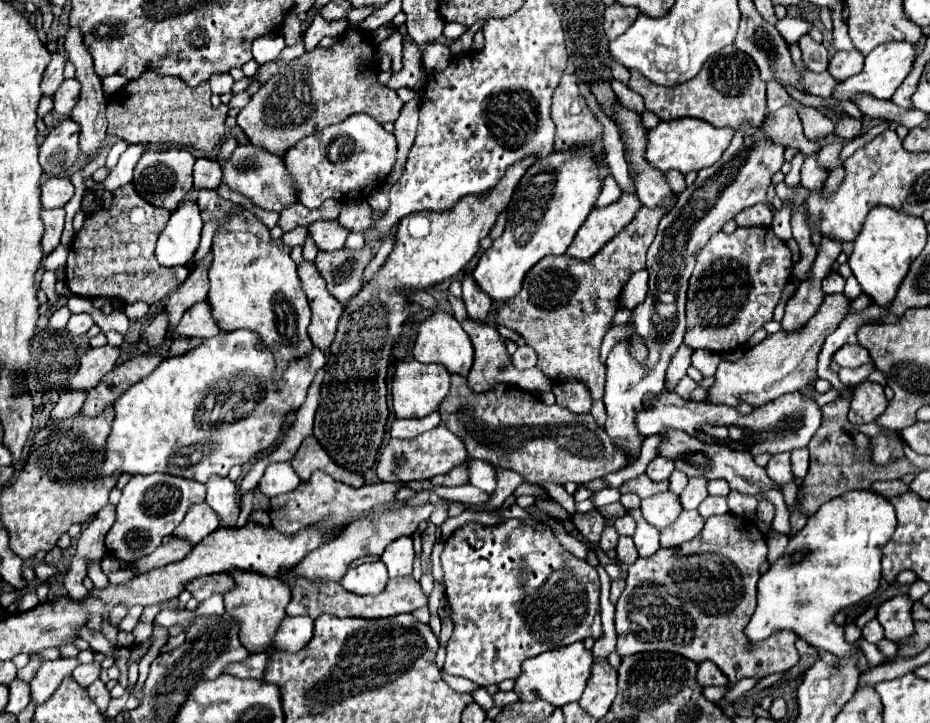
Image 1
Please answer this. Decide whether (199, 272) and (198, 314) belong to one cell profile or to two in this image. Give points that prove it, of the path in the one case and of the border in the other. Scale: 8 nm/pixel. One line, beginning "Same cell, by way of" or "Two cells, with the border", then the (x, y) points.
Two cells, with the border (171, 331), (175, 329), (175, 325), (180, 324), (180, 320), (184, 317), (184, 314), (194, 304), (197, 304), (198, 302), (207, 299)

